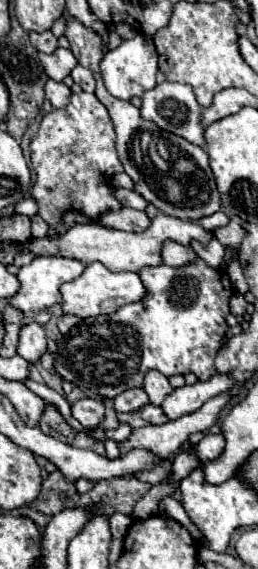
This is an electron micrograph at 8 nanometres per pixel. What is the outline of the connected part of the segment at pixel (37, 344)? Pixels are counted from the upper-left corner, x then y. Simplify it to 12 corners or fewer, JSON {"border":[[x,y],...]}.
{"border":[[44,328],[20,330],[18,354],[36,364],[46,352]]}

